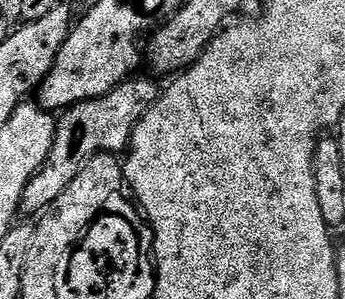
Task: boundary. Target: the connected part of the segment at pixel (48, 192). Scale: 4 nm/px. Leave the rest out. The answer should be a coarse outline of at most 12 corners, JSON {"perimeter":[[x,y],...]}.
{"perimeter":[[129,78],[57,119],[20,212],[36,218],[101,152],[120,154],[161,93]]}

